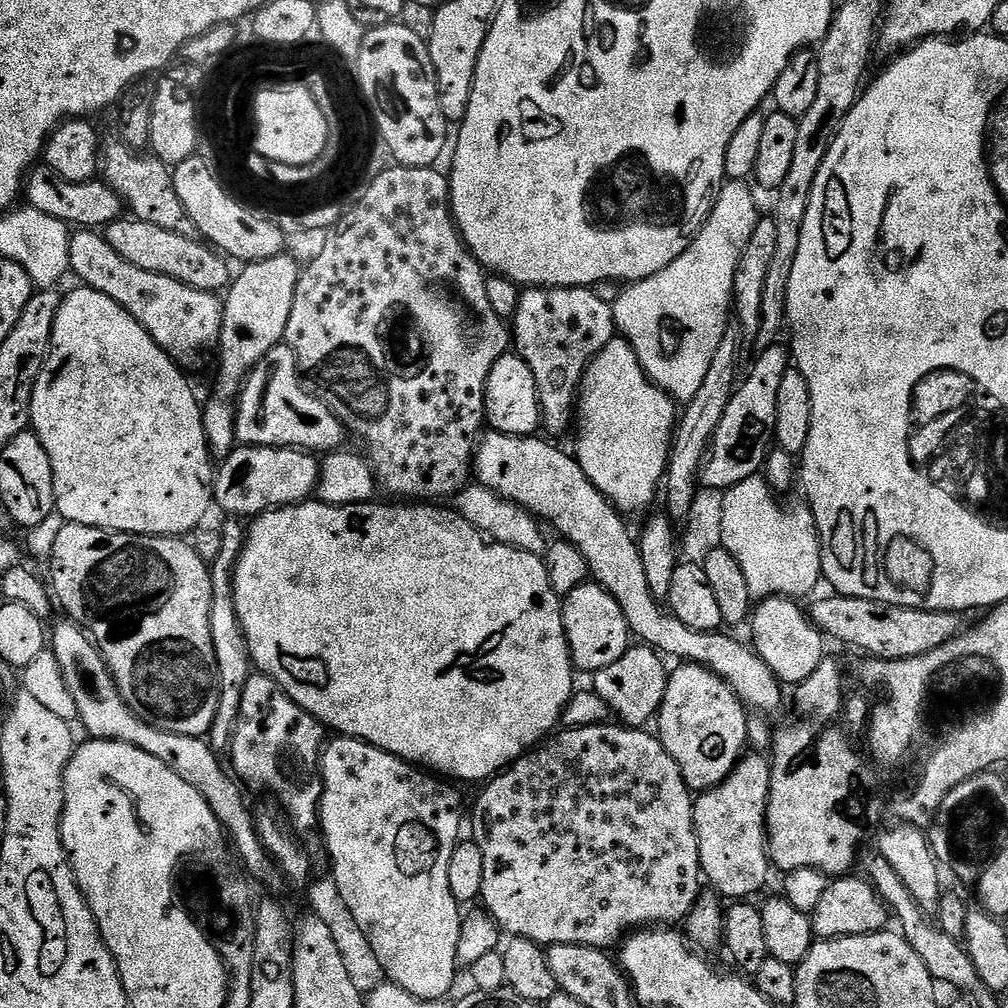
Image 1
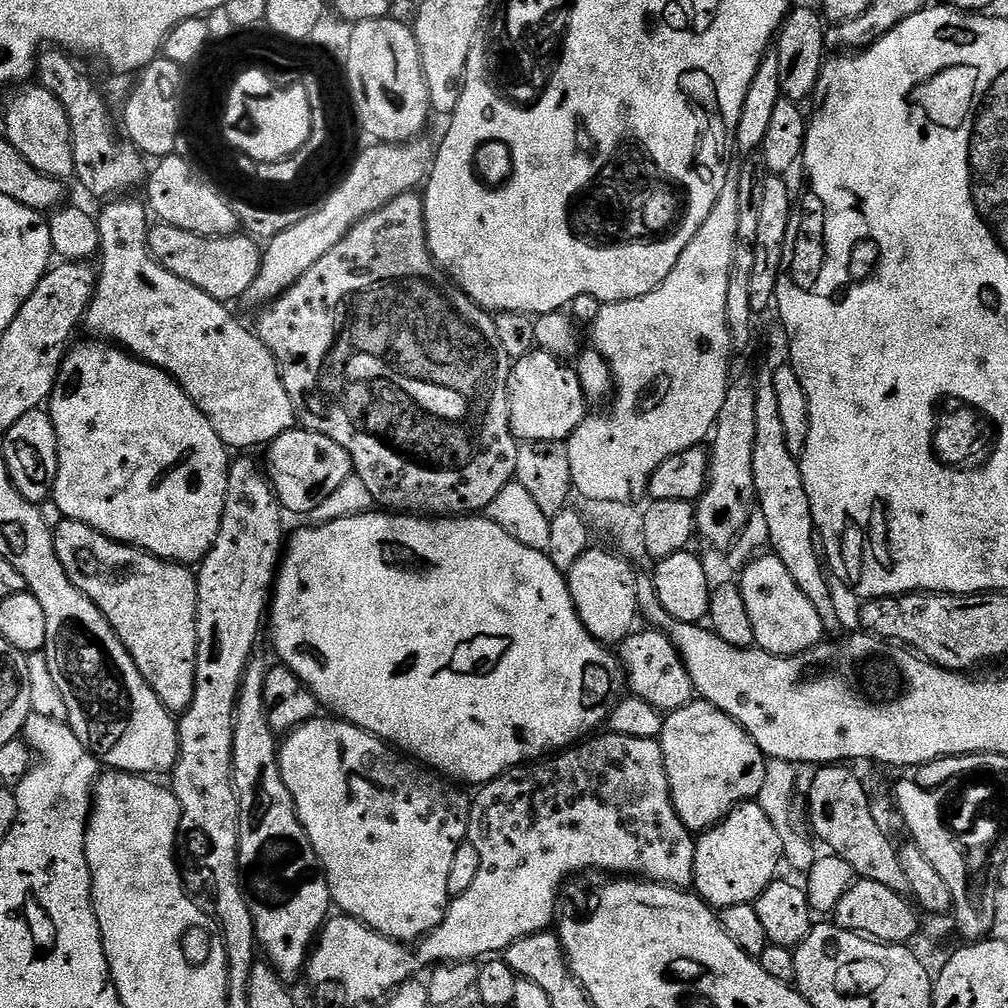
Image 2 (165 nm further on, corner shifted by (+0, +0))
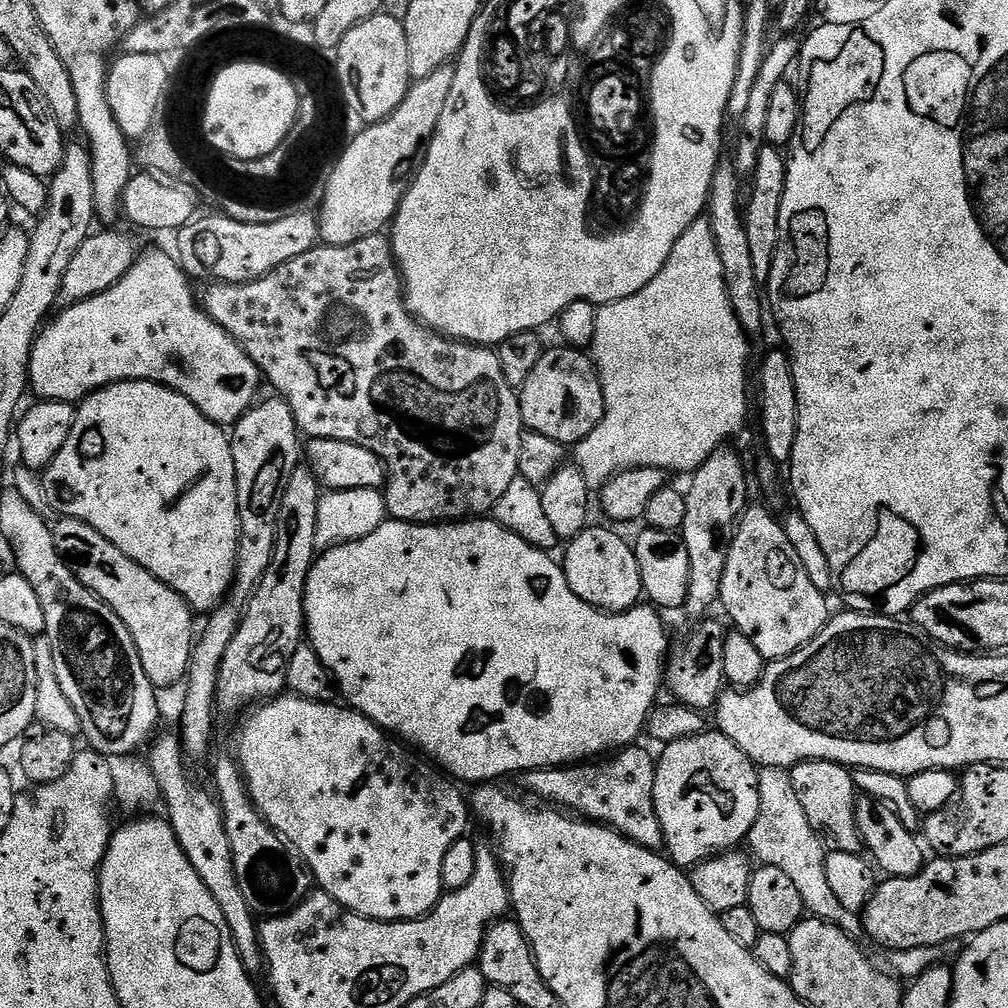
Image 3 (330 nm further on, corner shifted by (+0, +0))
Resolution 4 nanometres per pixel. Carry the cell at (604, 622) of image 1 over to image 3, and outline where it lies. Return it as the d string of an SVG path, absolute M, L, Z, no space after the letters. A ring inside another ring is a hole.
M589 526L582 534L567 541L562 559L566 582L582 602L609 614L628 612L641 603L644 587L642 574L638 570L635 547L628 544L616 532L608 528Z

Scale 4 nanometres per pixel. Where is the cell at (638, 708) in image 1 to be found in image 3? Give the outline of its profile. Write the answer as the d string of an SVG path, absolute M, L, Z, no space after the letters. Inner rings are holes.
M705 618L695 625L696 629L688 636L688 641L681 648L673 647L666 660L666 688L673 692L675 699L688 708L707 713L715 709L716 701L720 699L720 693L725 691L726 681L724 678L725 659L723 658L724 638L726 628L723 628L713 618Z

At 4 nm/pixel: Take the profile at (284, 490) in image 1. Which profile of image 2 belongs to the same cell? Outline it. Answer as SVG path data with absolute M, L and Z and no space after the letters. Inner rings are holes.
M297 426L282 434L267 445L268 464L266 475L276 491L276 498L285 513L304 512L311 514L318 502L323 502L328 495L334 494L346 478L353 475L352 459L334 438L318 434L310 429Z

